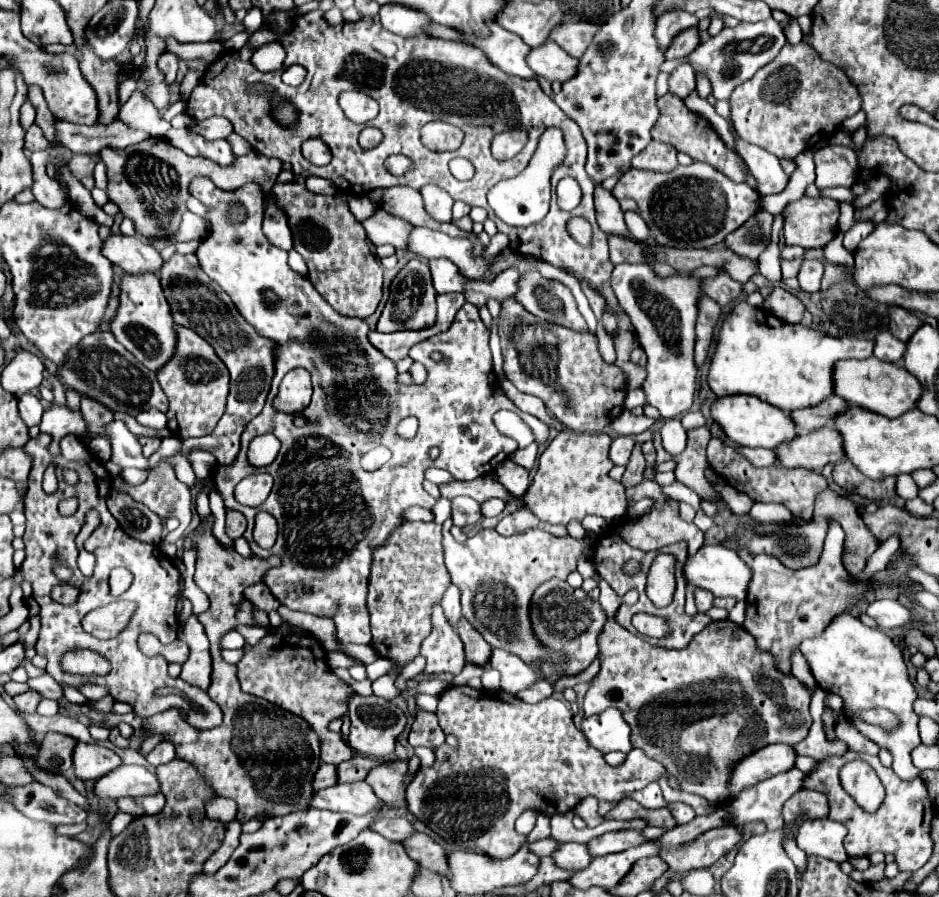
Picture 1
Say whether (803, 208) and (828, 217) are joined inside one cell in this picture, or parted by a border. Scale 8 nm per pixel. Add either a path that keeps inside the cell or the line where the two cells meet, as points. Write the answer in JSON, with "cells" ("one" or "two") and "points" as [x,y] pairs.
{"cells":"one","points":[[822,227]]}

